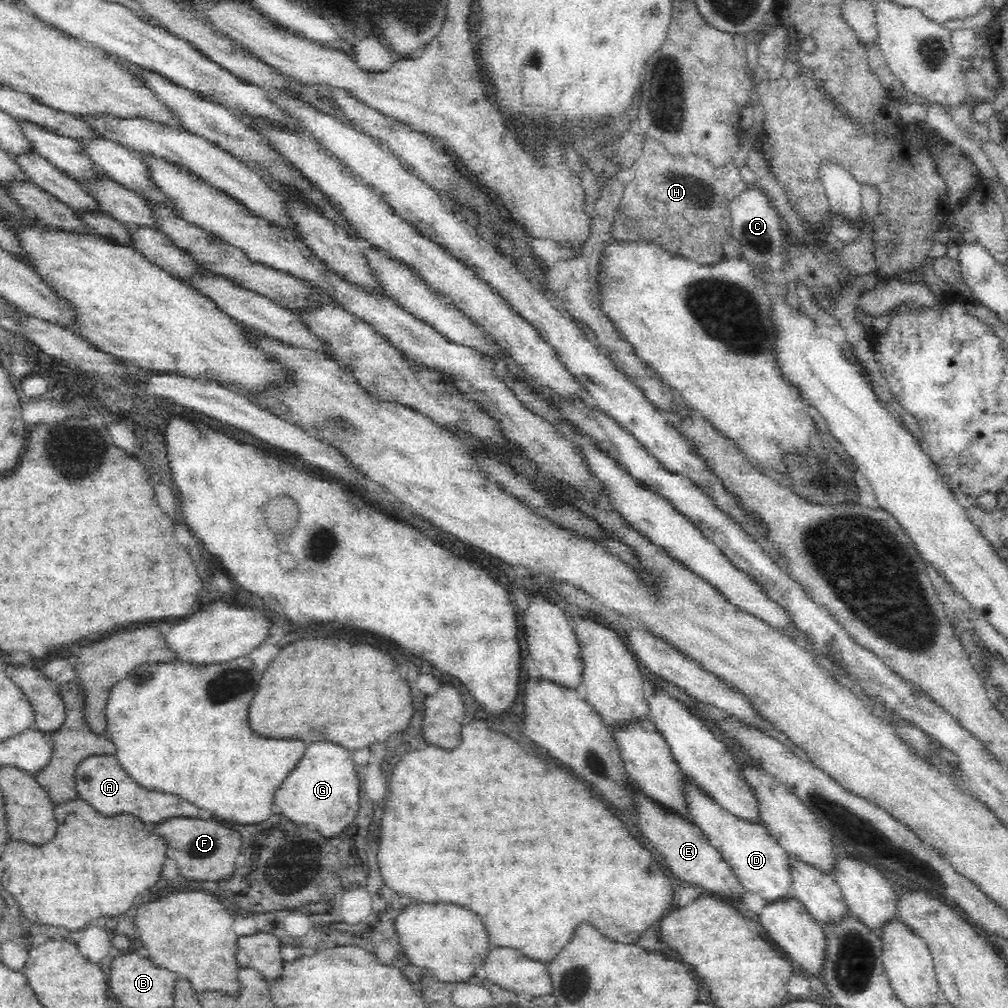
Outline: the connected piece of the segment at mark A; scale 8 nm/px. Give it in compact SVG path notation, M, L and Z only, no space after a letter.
M95 752L93 755L86 756L84 760L80 760L74 769L73 779L78 798L84 800L104 817L136 815L146 825L174 817L212 820L212 816L208 812L196 808L193 804L186 804L186 800L178 800L178 796L154 792L134 782L134 779L119 767L114 754L110 752Z

